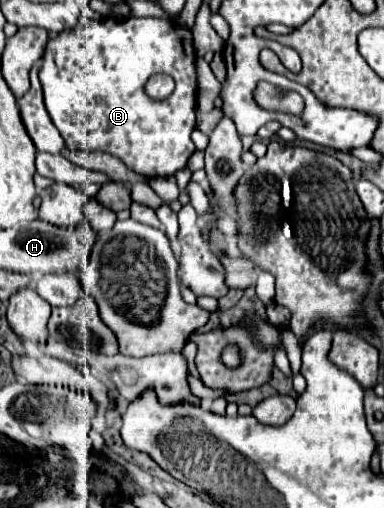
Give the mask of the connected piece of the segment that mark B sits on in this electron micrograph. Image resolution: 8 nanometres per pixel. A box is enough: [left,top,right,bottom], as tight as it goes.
[18,16,198,178]

